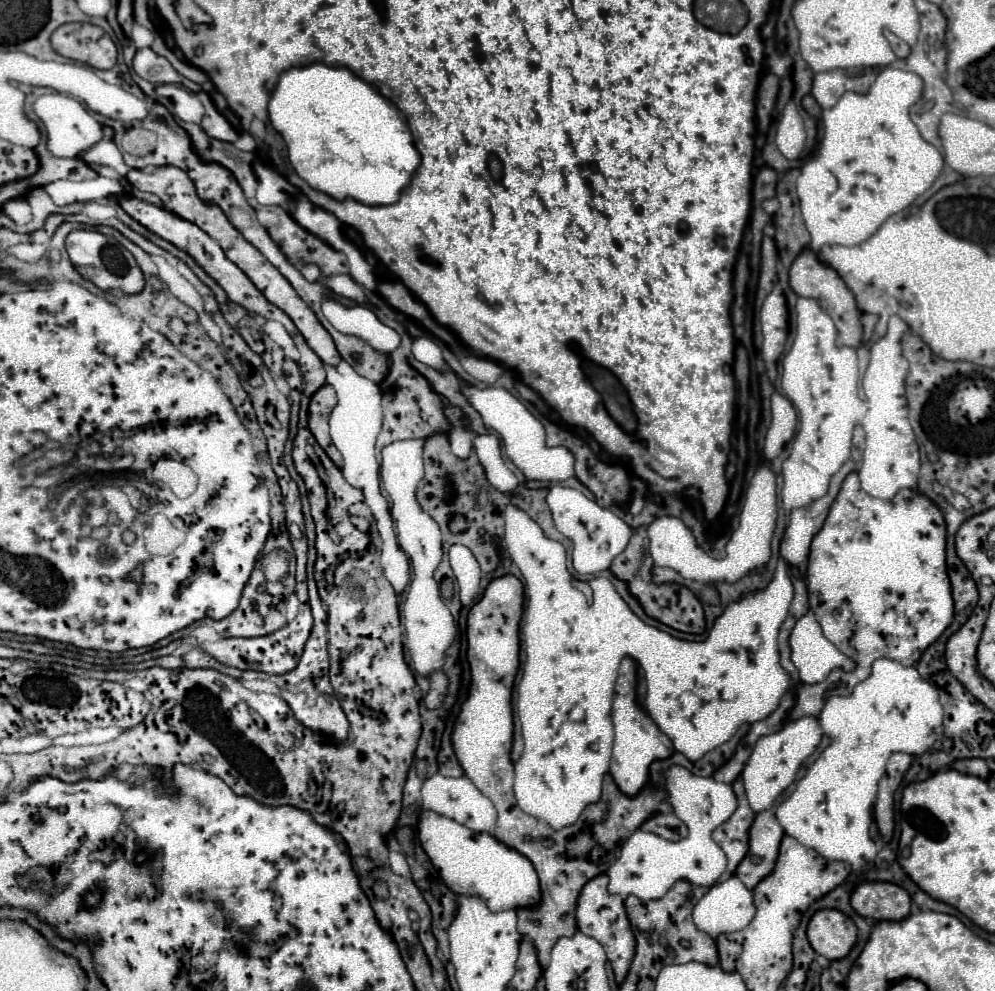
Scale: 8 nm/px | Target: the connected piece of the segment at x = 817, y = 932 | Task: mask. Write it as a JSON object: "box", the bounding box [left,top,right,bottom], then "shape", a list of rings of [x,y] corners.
{"box":[808,910,858,960],"shape":[[[818,910],[808,924],[812,948],[828,960],[842,960],[856,944],[858,928],[840,910]]]}

